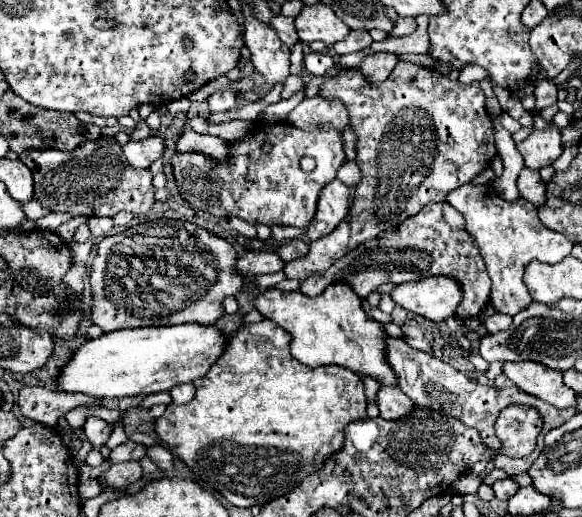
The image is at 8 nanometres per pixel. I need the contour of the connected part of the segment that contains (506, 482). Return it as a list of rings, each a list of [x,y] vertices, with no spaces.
[[[511,477],[501,479],[501,481],[495,481],[491,487],[495,491],[495,497],[501,499],[501,501],[507,501],[511,497],[511,493],[515,493],[515,489],[519,489],[519,485]]]

